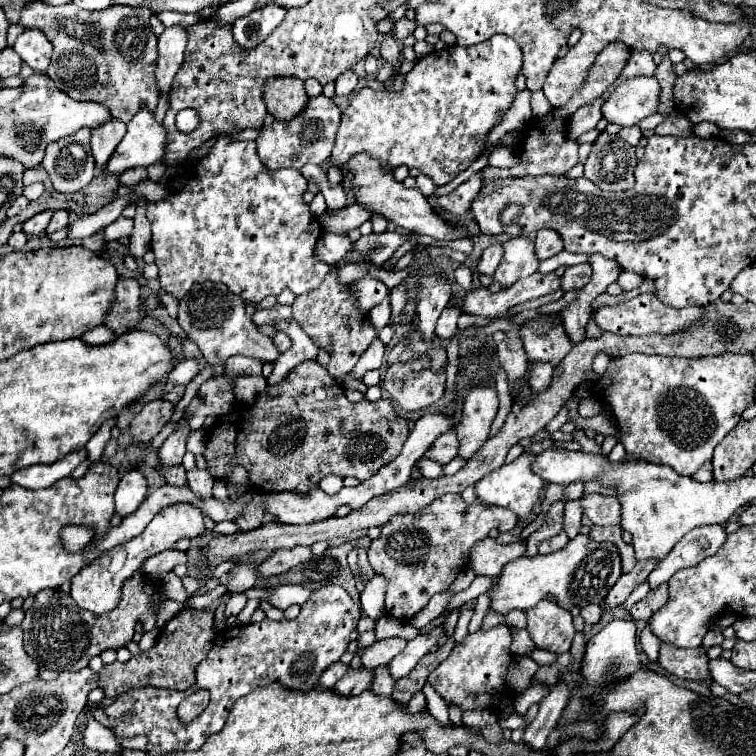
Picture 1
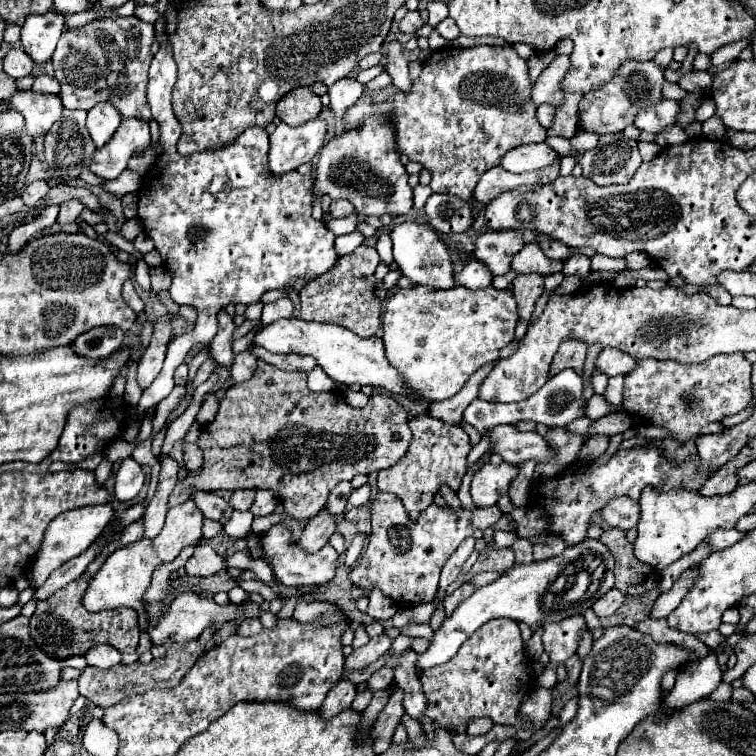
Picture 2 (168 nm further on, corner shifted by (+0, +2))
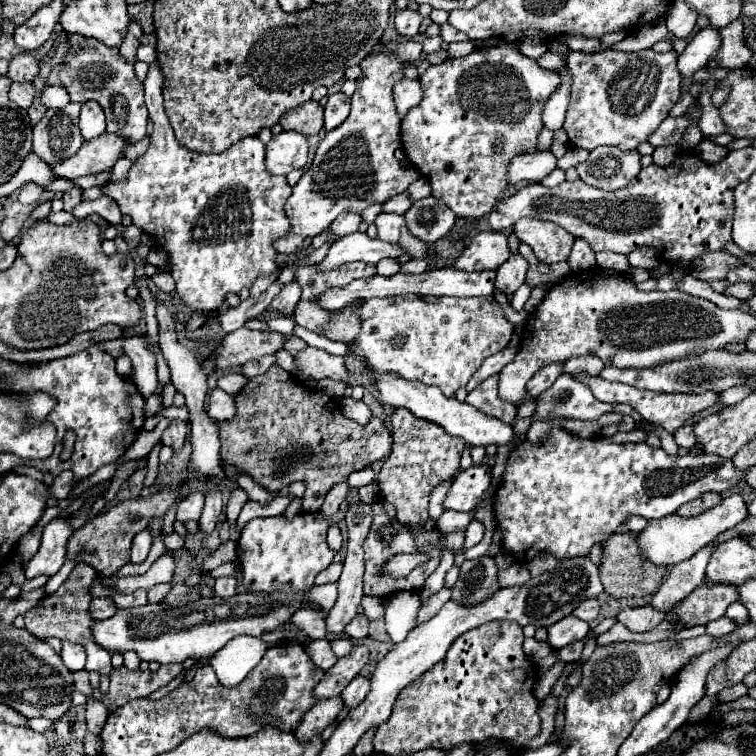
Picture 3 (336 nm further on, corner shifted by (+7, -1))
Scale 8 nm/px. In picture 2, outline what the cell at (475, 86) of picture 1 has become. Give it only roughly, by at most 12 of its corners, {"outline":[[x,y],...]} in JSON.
{"outline":[[513,45],[443,47],[409,93],[365,91],[343,129],[387,117],[431,189],[543,143]]}

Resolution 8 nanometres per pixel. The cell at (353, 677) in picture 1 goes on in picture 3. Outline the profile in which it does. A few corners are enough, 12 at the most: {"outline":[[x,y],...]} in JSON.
{"outline":[[340,696],[318,700],[294,732],[300,742],[320,736],[342,710]]}

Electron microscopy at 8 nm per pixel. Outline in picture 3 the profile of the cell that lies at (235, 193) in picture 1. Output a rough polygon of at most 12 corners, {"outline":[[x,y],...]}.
{"outline":[[162,72],[150,146],[102,192],[168,252],[196,312],[278,272],[292,188],[246,136],[180,144]]}

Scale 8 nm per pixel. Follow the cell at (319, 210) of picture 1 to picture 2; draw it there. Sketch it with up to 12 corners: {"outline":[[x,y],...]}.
{"outline":[[353,77],[329,87],[335,111],[335,135],[344,132],[345,111],[357,103],[365,87]]}

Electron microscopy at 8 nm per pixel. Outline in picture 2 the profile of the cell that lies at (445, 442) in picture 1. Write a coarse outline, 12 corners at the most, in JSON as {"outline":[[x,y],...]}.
{"outline":[[413,417],[413,439],[377,487],[409,517],[433,503],[441,483],[455,492],[471,443],[459,425]]}

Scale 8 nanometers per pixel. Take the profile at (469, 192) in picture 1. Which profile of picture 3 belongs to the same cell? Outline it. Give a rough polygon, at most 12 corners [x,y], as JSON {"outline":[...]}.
{"outline":[[428,196],[404,214],[412,236],[434,244],[454,226],[454,212]]}

